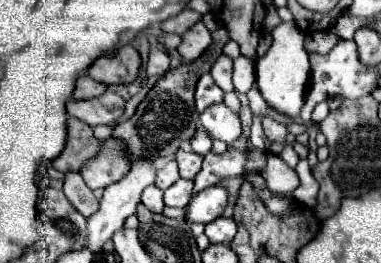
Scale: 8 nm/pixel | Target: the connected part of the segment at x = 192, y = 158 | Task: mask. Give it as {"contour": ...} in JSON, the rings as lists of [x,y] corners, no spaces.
{"contour":[[[182,149],[176,151],[176,161],[178,161],[178,169],[180,169],[180,177],[182,179],[194,179],[196,173],[202,167],[202,155],[198,153],[186,153]]]}

